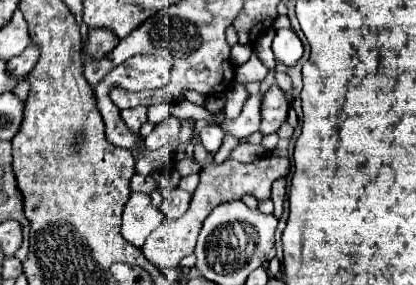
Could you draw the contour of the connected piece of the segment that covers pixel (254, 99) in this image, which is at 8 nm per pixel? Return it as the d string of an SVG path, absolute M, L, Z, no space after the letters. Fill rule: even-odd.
M250 96L246 100L238 118L232 118L232 120L226 118L222 122L222 128L238 140L244 140L250 134L254 134L258 126L260 126L260 98L258 96Z

